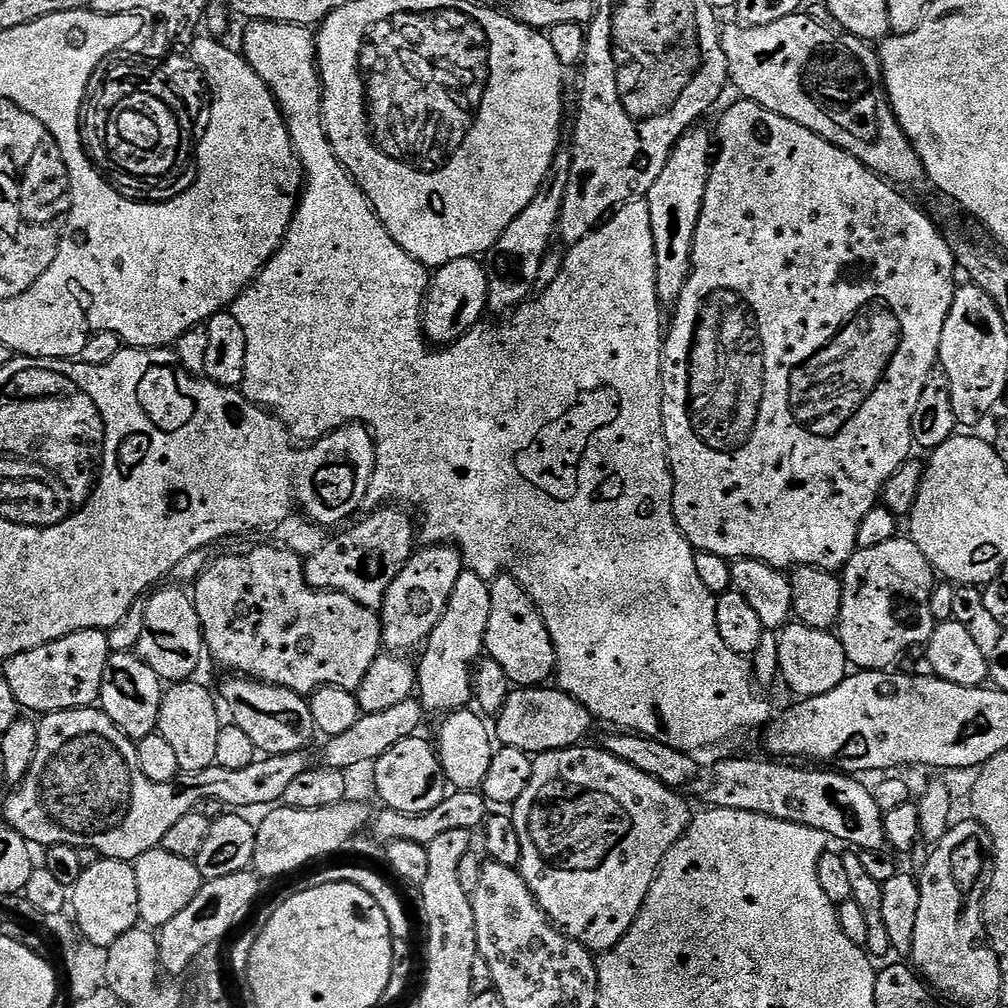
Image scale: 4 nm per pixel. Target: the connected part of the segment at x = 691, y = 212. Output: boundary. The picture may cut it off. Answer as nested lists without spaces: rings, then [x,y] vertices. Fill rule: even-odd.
[[[689,130],[681,136],[680,141],[672,147],[670,158],[666,162],[666,170],[658,174],[658,182],[647,194],[648,209],[650,210],[650,226],[654,230],[654,254],[656,255],[656,289],[661,305],[675,306],[680,296],[686,290],[686,282],[692,273],[692,247],[694,234],[698,230],[700,211],[706,198],[708,176],[714,163],[714,140],[704,132]]]

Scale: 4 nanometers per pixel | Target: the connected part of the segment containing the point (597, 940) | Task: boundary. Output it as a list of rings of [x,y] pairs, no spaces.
[[[598,746],[584,747],[559,748],[553,752],[539,753],[532,761],[530,786],[526,786],[526,790],[522,790],[522,798],[518,798],[515,804],[511,805],[510,817],[516,828],[518,842],[521,844],[518,871],[526,882],[526,886],[530,886],[534,898],[540,904],[540,909],[547,914],[548,919],[564,935],[571,940],[578,941],[582,946],[586,946],[588,951],[593,954],[603,954],[616,946],[638,918],[638,914],[650,894],[650,886],[656,881],[656,875],[660,873],[660,868],[664,864],[666,854],[688,829],[689,824],[692,823],[694,812],[693,809],[688,809],[687,802],[680,797],[683,795],[677,789],[667,788],[662,782],[650,778],[650,774],[642,774],[642,770],[614,758],[609,752],[602,751]]]

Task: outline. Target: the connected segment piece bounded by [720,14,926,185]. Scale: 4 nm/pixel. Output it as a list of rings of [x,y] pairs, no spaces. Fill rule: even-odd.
[[[808,14],[778,18],[778,22],[770,22],[770,26],[745,26],[739,22],[732,22],[729,28],[727,25],[721,31],[720,41],[722,42],[722,50],[726,54],[731,87],[733,89],[736,87],[743,99],[753,100],[754,103],[760,104],[774,114],[782,114],[782,118],[790,118],[794,122],[806,126],[806,130],[818,134],[823,140],[829,140],[832,144],[837,144],[842,150],[846,150],[851,156],[861,160],[877,176],[883,176],[897,185],[916,184],[920,179],[922,181],[925,179],[924,163],[920,161],[920,155],[916,153],[914,146],[906,138],[906,134],[892,109],[892,103],[888,100],[888,93],[884,90],[884,69],[880,67],[877,49],[871,43],[860,40],[856,36],[851,36],[844,30],[837,30],[835,27],[821,24],[819,20],[812,19],[811,15]]]

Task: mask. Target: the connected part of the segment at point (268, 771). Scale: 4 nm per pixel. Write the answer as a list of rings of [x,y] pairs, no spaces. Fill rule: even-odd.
[[[99,707],[50,712],[39,721],[39,726],[38,754],[34,754],[34,762],[23,783],[9,794],[4,804],[3,823],[22,834],[29,845],[44,844],[53,848],[69,844],[72,848],[93,848],[106,860],[134,862],[152,848],[159,848],[162,838],[166,838],[174,822],[194,812],[197,803],[205,797],[221,799],[228,810],[263,809],[265,806],[279,805],[290,782],[294,782],[298,774],[314,764],[307,751],[291,752],[285,756],[265,755],[250,766],[242,766],[242,770],[213,766],[201,772],[181,774],[173,783],[159,784],[150,782],[150,778],[142,774],[142,766],[138,766],[136,744]]]

